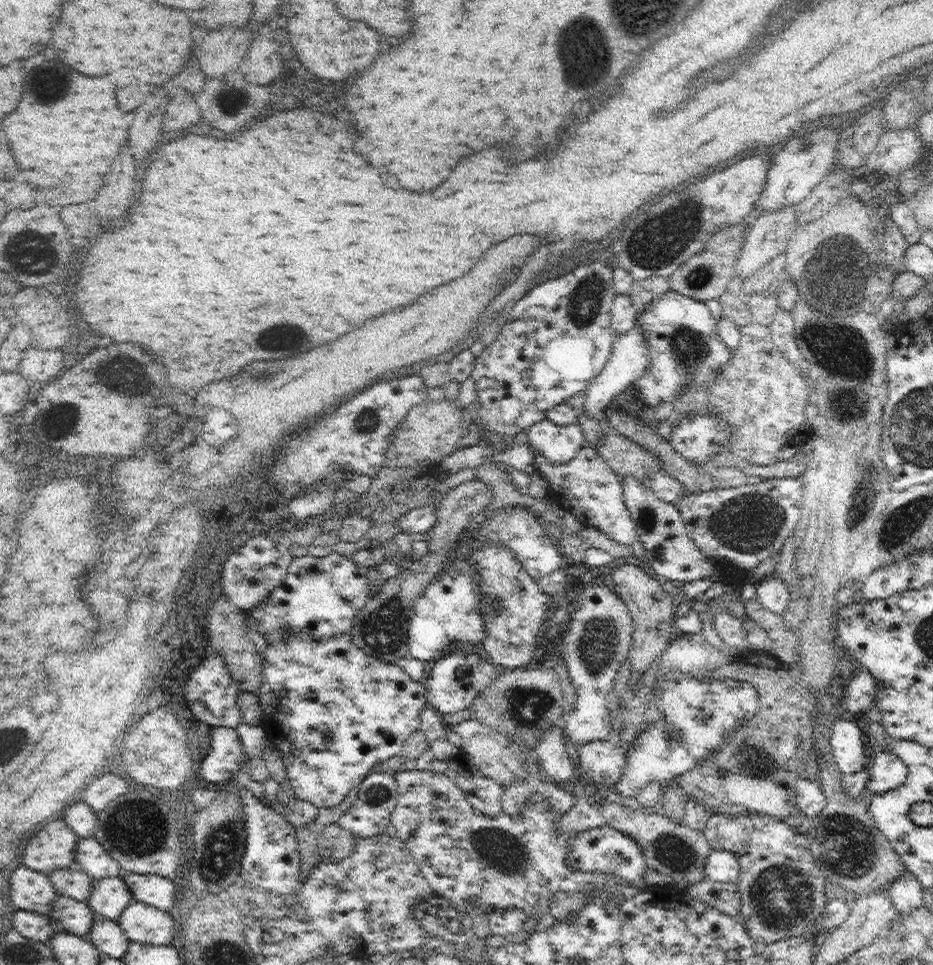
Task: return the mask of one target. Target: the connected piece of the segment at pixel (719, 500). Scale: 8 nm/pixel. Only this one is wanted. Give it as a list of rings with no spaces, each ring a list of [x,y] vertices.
[[[801,477],[758,479],[756,486],[686,493],[674,506],[696,546],[707,557],[723,558],[722,581],[736,581],[734,586],[740,591],[746,575],[760,562],[771,556],[787,555],[789,540],[800,520],[802,487]]]

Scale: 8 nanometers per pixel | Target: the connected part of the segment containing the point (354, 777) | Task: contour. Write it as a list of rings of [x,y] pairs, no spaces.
[[[346,633],[344,636],[338,636],[338,638],[327,638],[319,641],[306,635],[287,634],[273,643],[261,645],[261,649],[263,652],[263,681],[258,695],[261,707],[266,712],[266,716],[262,720],[264,722],[263,728],[267,733],[269,742],[280,749],[282,753],[281,760],[286,767],[289,783],[295,791],[295,798],[310,801],[318,808],[334,809],[342,800],[351,800],[359,784],[368,773],[402,762],[402,750],[405,740],[410,734],[420,729],[420,718],[418,716],[420,716],[420,711],[429,704],[422,685],[411,676],[408,676],[405,668],[400,663],[387,663],[368,656],[366,652],[358,648],[358,645],[354,644],[351,638],[348,638]]]

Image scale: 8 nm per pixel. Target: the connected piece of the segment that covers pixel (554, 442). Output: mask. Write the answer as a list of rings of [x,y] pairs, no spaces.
[[[544,420],[527,431],[529,446],[554,464],[570,462],[583,447],[585,435],[578,423],[558,426]]]

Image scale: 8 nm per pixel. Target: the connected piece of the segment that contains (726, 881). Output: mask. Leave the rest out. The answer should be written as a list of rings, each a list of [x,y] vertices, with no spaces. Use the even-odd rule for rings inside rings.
[[[711,850],[706,869],[709,890],[724,893],[739,880],[740,866],[731,852]]]

